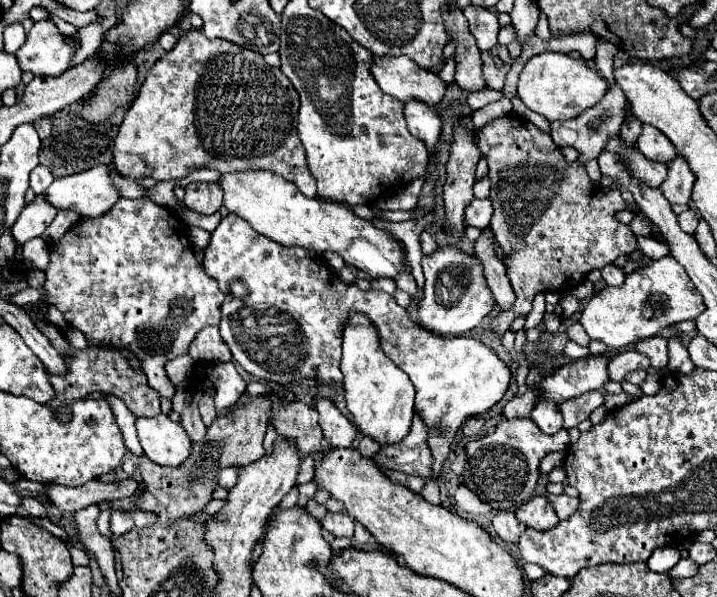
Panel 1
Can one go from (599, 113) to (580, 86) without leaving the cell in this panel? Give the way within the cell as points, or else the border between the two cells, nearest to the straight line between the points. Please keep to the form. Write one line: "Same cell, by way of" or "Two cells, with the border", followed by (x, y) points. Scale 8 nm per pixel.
Two cells, with the border (551, 123), (576, 119), (576, 116), (597, 104), (608, 91), (609, 86)

